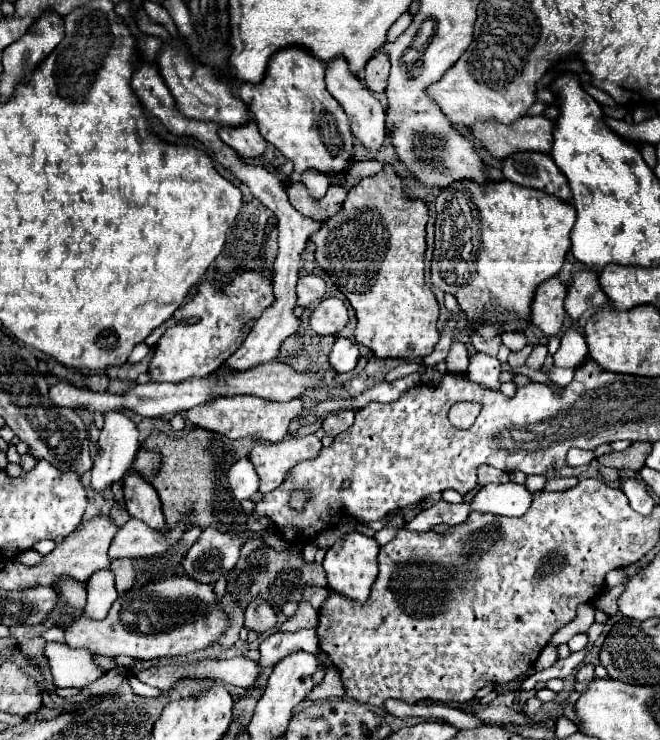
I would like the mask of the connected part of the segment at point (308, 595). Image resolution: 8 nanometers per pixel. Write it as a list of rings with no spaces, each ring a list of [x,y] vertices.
[[[306,587],[304,591],[304,601],[308,601],[314,609],[320,609],[326,599],[328,599],[328,587]]]

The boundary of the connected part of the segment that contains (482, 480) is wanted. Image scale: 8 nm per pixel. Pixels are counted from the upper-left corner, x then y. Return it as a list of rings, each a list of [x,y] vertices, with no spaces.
[[[482,465],[478,469],[478,483],[480,485],[486,485],[486,483],[502,483],[508,479],[508,473],[500,471],[500,469],[494,469],[490,465]]]

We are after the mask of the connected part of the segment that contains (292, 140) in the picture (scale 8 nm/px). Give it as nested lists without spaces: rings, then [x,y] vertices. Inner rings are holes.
[[[290,45],[280,51],[276,51],[270,61],[268,69],[264,73],[264,79],[260,83],[242,83],[240,85],[240,97],[252,111],[260,135],[272,143],[280,153],[294,163],[294,175],[290,175],[292,181],[300,181],[300,173],[306,169],[318,169],[326,175],[340,173],[348,161],[352,159],[352,131],[348,123],[348,115],[344,115],[344,109],[336,99],[326,91],[324,85],[324,63],[314,57],[310,51],[306,51],[300,45]]]

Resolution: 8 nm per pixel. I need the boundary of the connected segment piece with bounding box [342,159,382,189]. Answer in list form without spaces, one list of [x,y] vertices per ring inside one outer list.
[[[376,159],[356,161],[356,163],[350,167],[350,171],[348,171],[348,175],[346,175],[346,179],[344,179],[342,183],[350,189],[350,187],[354,187],[360,179],[364,179],[364,177],[368,177],[368,175],[378,173],[380,169],[382,169],[382,163],[380,163],[380,161],[376,161]]]

